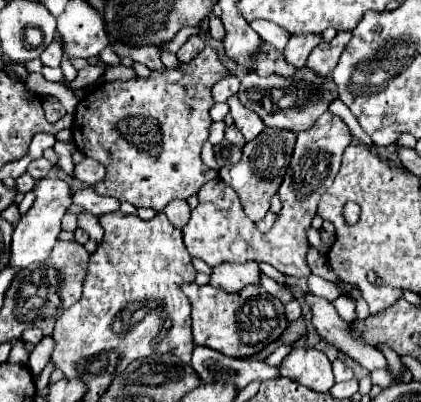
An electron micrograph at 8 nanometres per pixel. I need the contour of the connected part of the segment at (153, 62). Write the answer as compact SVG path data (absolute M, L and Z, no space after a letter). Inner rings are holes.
M112 43L112 49L116 51L116 55L130 57L138 63L144 63L152 71L162 71L164 69L158 47L128 47L128 45L122 45L122 43Z

